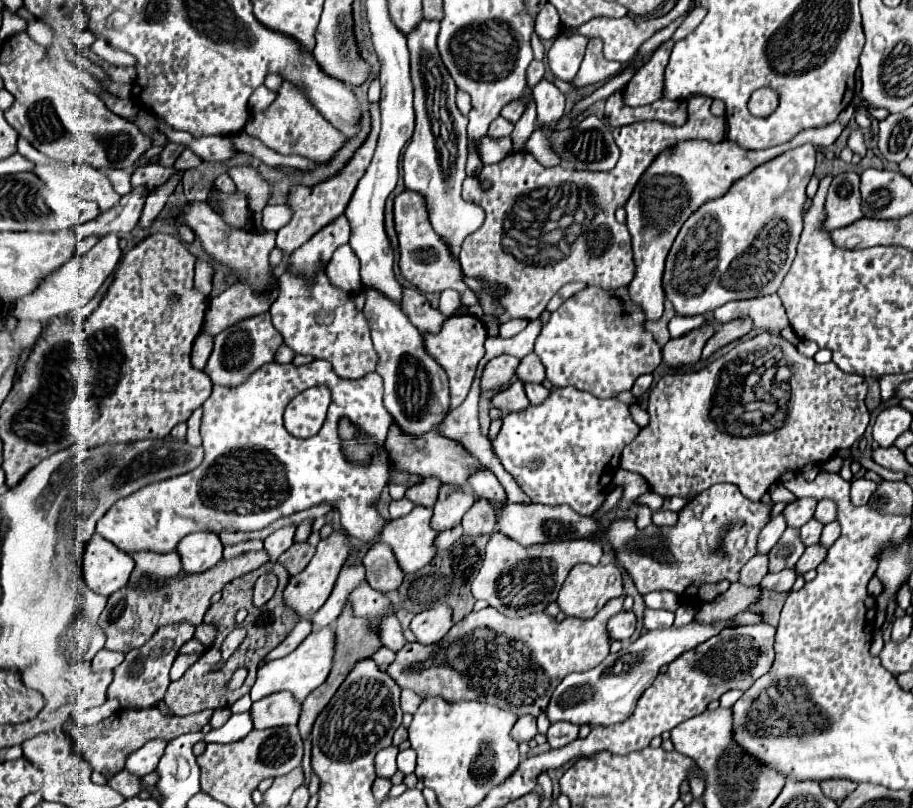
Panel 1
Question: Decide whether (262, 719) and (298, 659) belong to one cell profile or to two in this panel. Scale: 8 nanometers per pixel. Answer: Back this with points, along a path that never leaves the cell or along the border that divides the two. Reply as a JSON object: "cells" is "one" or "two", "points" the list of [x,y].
{"cells":"two","points":[[254,702],[272,695],[272,693],[289,691],[289,694],[292,694],[293,698],[301,704]]}

